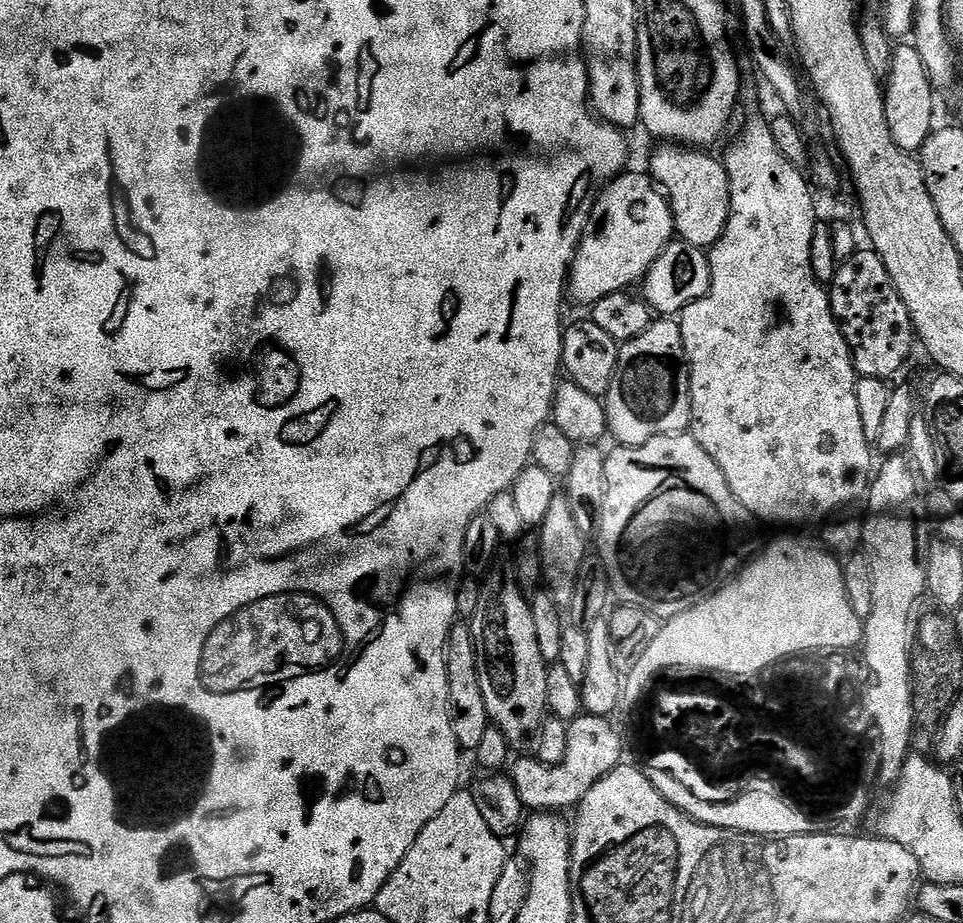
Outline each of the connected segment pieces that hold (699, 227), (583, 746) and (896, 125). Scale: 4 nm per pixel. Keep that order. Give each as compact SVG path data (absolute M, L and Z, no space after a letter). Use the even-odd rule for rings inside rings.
M664 142L652 156L650 175L666 193L676 223L675 235L690 246L711 250L722 238L730 214L730 186L728 171L708 150Z
M581 714L571 721L567 725L566 758L562 758L562 762L556 768L546 768L535 758L513 759L510 775L525 809L536 814L560 810L556 808L575 809L580 799L590 790L590 786L594 786L594 782L601 780L609 770L621 763L620 736L612 722L603 716L587 714Z
M908 42L897 43L892 54L892 72L883 85L884 109L894 142L898 142L902 150L916 154L926 142L926 138L930 138L937 123L936 96L932 93L934 85L922 62L922 54L918 54L918 50L911 43L904 43Z

